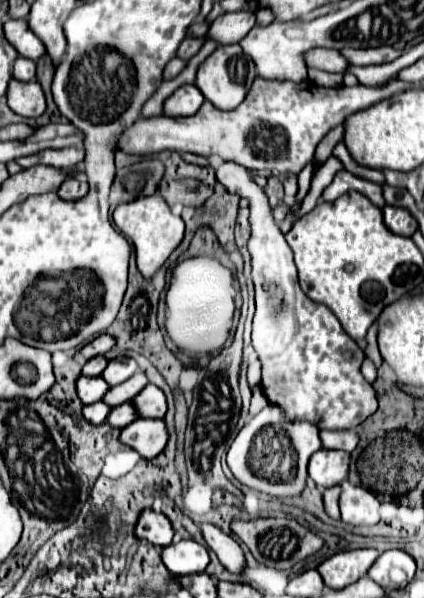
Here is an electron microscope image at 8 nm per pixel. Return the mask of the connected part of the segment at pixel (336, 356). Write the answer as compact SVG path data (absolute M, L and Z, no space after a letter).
M222 163L216 169L216 179L230 193L250 201L252 235L248 253L256 293L252 347L262 365L260 385L268 403L280 407L288 417L308 421L318 429L344 431L358 427L378 409L376 393L360 373L364 351L348 337L328 307L308 299L300 289L292 249L272 217L266 193L252 181L248 171L236 163Z

